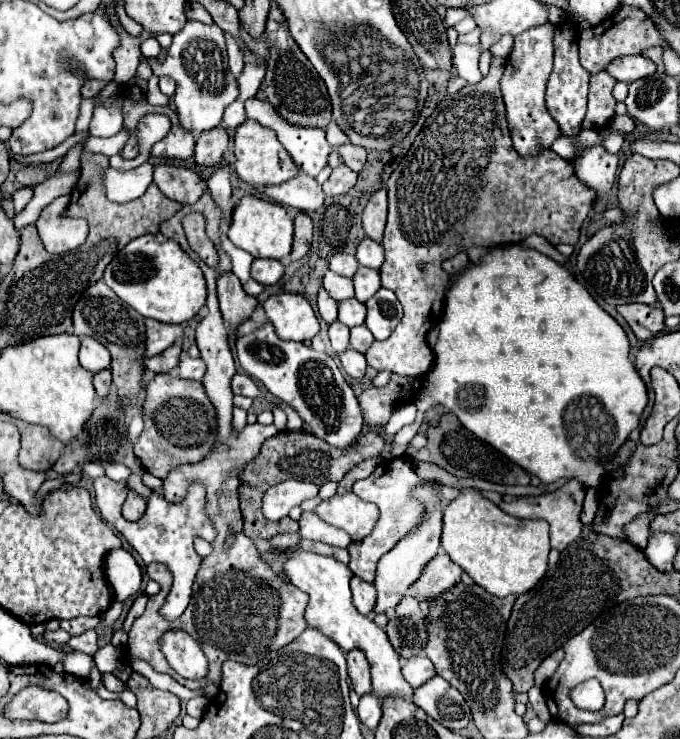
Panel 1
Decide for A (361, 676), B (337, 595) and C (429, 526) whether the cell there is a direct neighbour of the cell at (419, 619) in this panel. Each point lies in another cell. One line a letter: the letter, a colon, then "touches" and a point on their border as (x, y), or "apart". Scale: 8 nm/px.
A: apart
B: touches (392, 645)
C: touches (397, 604)

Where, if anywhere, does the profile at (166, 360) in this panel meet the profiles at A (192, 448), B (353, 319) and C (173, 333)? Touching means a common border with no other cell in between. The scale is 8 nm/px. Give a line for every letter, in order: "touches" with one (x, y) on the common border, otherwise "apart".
A: touches (161, 372)
B: apart
C: touches (164, 349)

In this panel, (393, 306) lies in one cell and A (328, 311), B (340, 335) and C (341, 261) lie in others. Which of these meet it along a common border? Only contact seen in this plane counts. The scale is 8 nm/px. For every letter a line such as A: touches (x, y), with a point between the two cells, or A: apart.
A: apart
B: apart
C: apart

